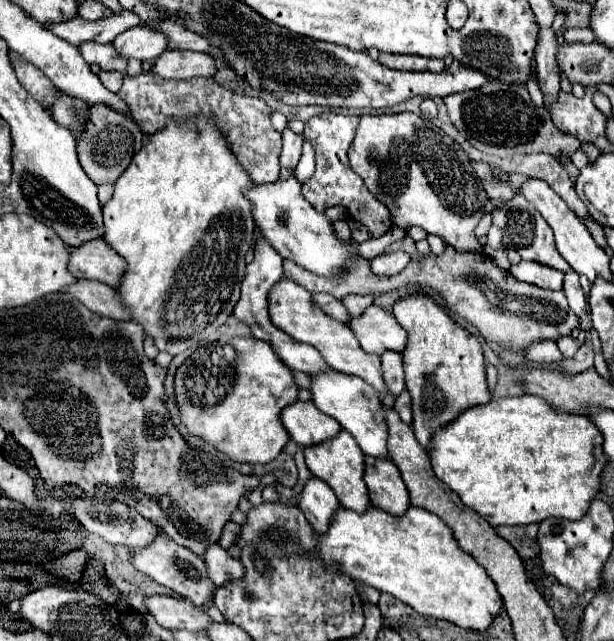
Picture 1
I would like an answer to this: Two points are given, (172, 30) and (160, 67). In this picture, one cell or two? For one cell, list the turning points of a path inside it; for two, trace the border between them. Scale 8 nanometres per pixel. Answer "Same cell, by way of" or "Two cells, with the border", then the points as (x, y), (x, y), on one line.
Two cells, with the border (168, 49), (176, 51), (193, 51), (205, 53), (213, 56), (213, 58), (216, 58), (220, 62)

